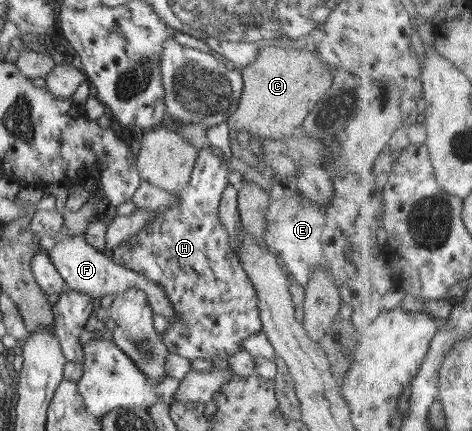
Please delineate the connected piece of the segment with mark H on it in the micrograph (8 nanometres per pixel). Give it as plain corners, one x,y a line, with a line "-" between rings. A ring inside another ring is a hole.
206,144
206,147
198,151
190,182
178,192
177,202
164,211
152,212
145,229
125,240
123,244
126,247
116,247
112,260
119,265
126,264
127,269
131,268
160,286
174,305
179,320
169,322
170,327
163,334
163,343
168,352
186,357
190,362
192,359
212,362
214,356
227,360
230,354
242,350
240,343
261,330
263,324
259,317
257,292
241,267
238,256
229,247
228,231
224,228
221,217
218,217
217,206
229,184
228,177
232,169
223,158
214,154
212,146

